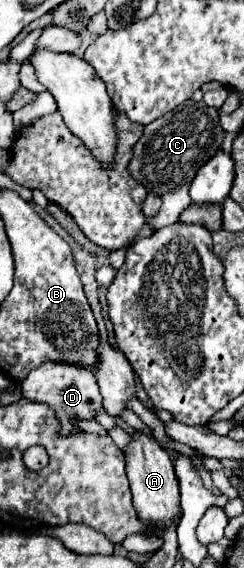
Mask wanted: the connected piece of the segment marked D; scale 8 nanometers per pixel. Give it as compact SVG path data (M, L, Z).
M49 362L49 364L41 364L37 370L31 370L29 376L21 382L21 394L27 400L47 404L49 408L55 410L61 436L71 436L71 434L81 432L81 428L77 426L75 420L77 418L95 420L97 410L103 406L95 374L89 372L89 368L77 368L77 366L69 366L69 364Z

